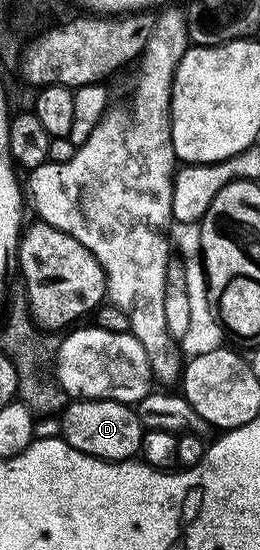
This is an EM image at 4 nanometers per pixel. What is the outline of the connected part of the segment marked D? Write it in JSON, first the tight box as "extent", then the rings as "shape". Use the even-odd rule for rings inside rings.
{"extent":[60,398,144,460],"shape":[[[74,398],[60,412],[60,436],[76,450],[101,460],[129,460],[142,450],[144,427],[131,405],[115,400],[84,400]]]}

